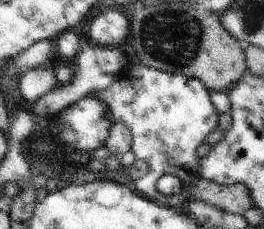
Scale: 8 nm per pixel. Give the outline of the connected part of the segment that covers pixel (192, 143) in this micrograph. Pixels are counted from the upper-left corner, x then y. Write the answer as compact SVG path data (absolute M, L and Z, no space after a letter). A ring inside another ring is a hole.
M129 64L119 72L113 83L103 91L94 91L95 97L99 97L107 105L107 113L113 124L123 123L129 127L133 135L132 151L137 157L143 158L149 163L149 173L139 179L133 180L136 191L146 198L152 199L161 205L182 209L189 200L187 187L193 181L199 181L199 155L197 147L206 141L207 135L215 131L219 125L219 115L215 105L211 103L209 90L200 79L184 76L179 73L167 73L149 66ZM165 174L174 174L180 179L182 189L179 195L165 195L157 190L157 181Z

